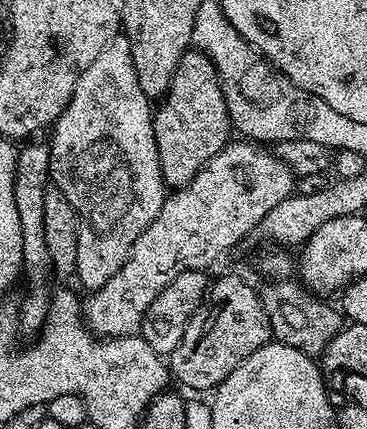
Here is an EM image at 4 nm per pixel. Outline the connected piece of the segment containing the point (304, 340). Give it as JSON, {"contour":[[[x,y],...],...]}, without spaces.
{"contour":[[[275,278],[264,288],[258,289],[259,300],[263,304],[265,314],[269,318],[271,335],[285,346],[293,346],[293,350],[301,350],[301,354],[312,358],[323,355],[325,346],[345,326],[345,317],[338,307],[326,304],[326,299],[312,294],[302,283],[291,278]]]}

